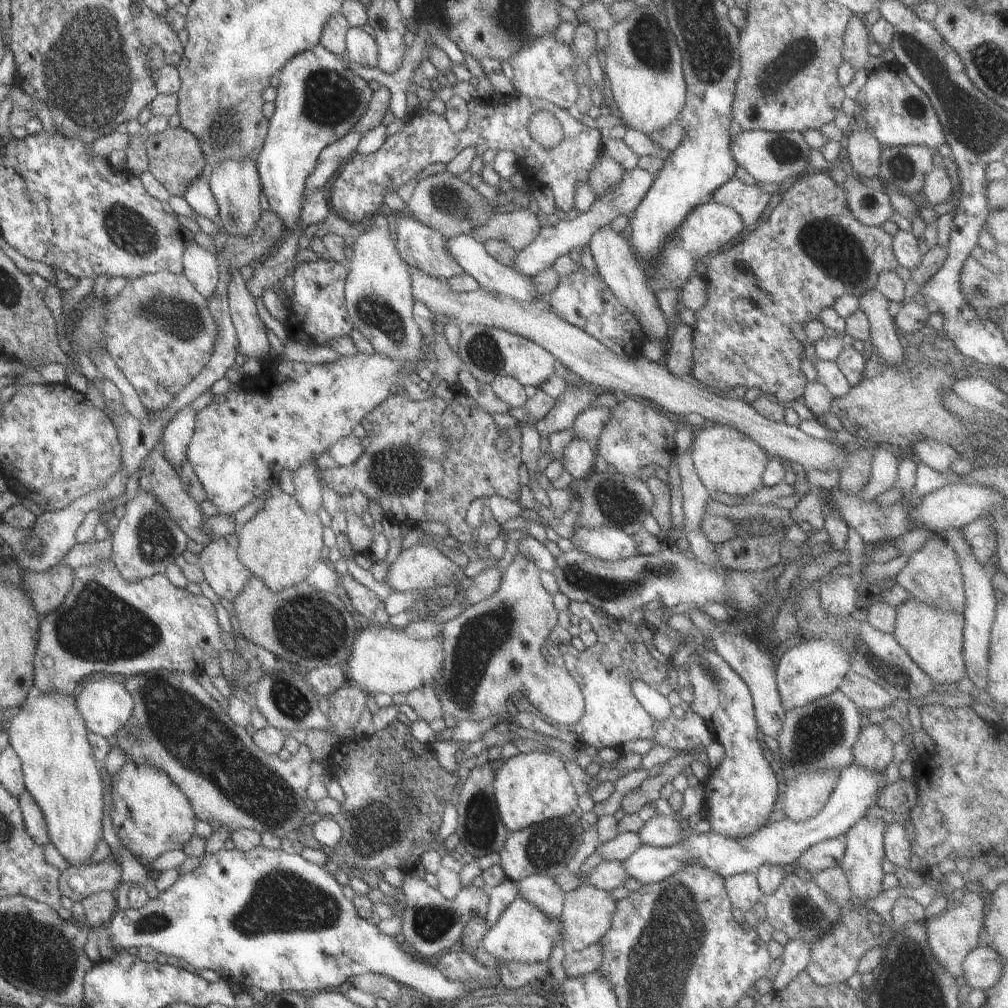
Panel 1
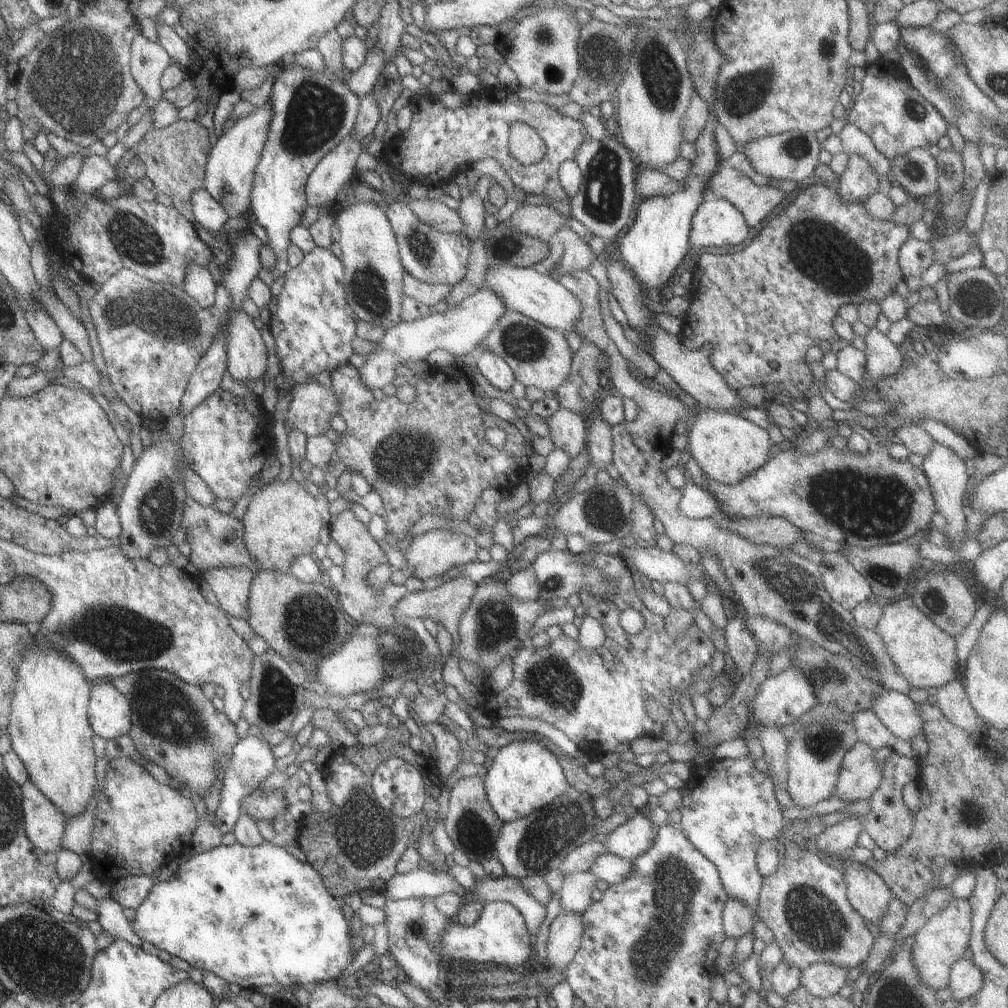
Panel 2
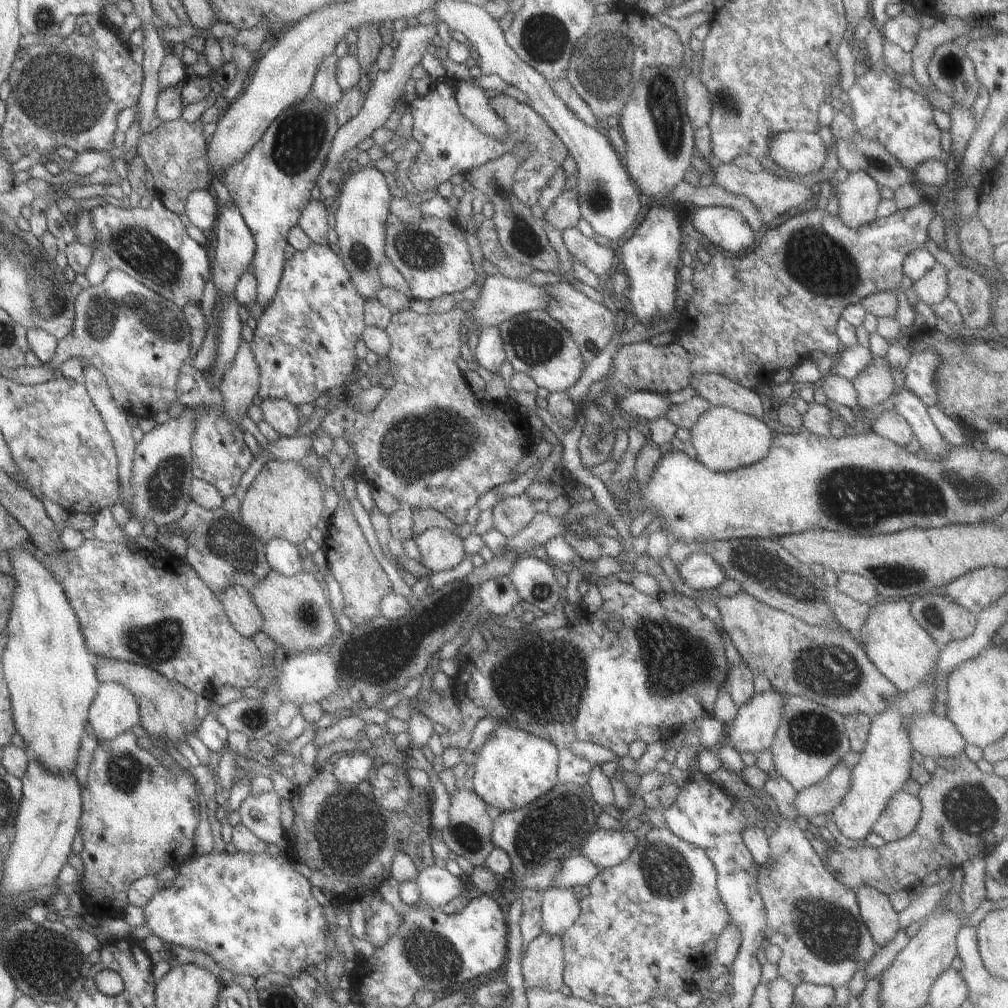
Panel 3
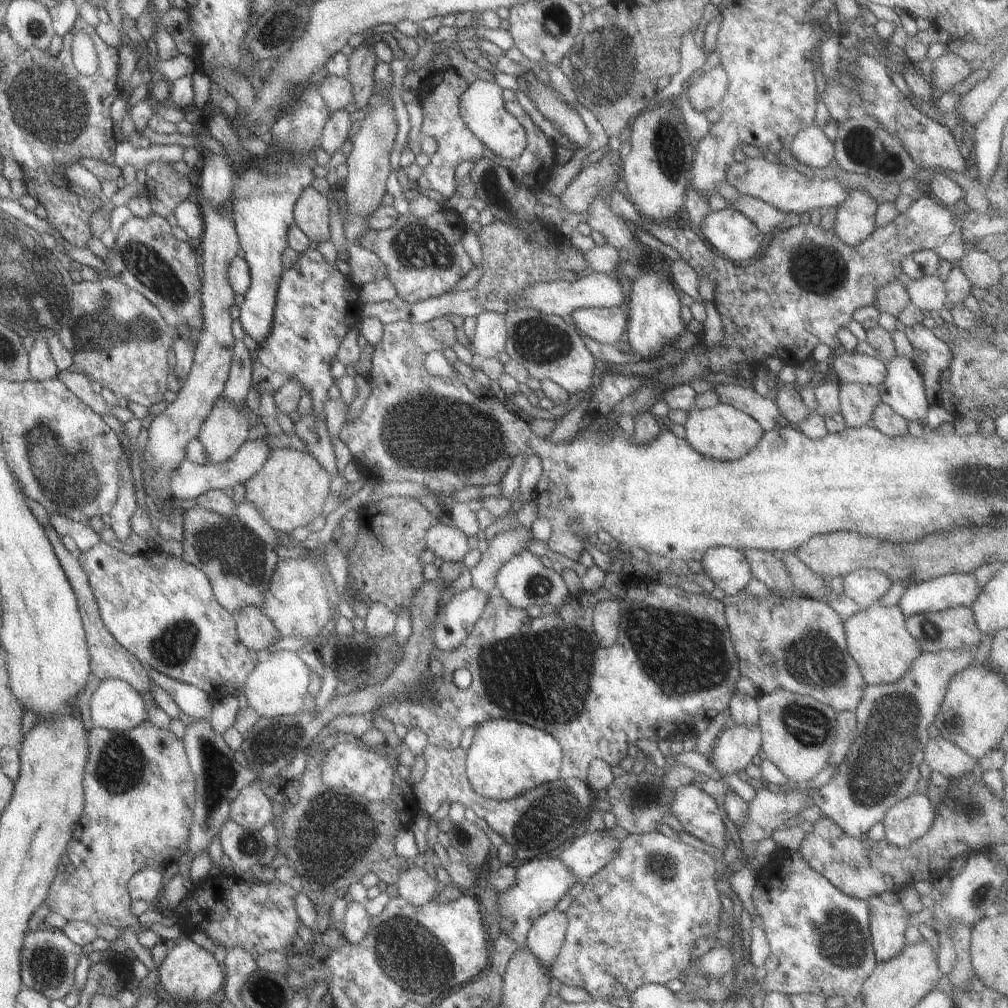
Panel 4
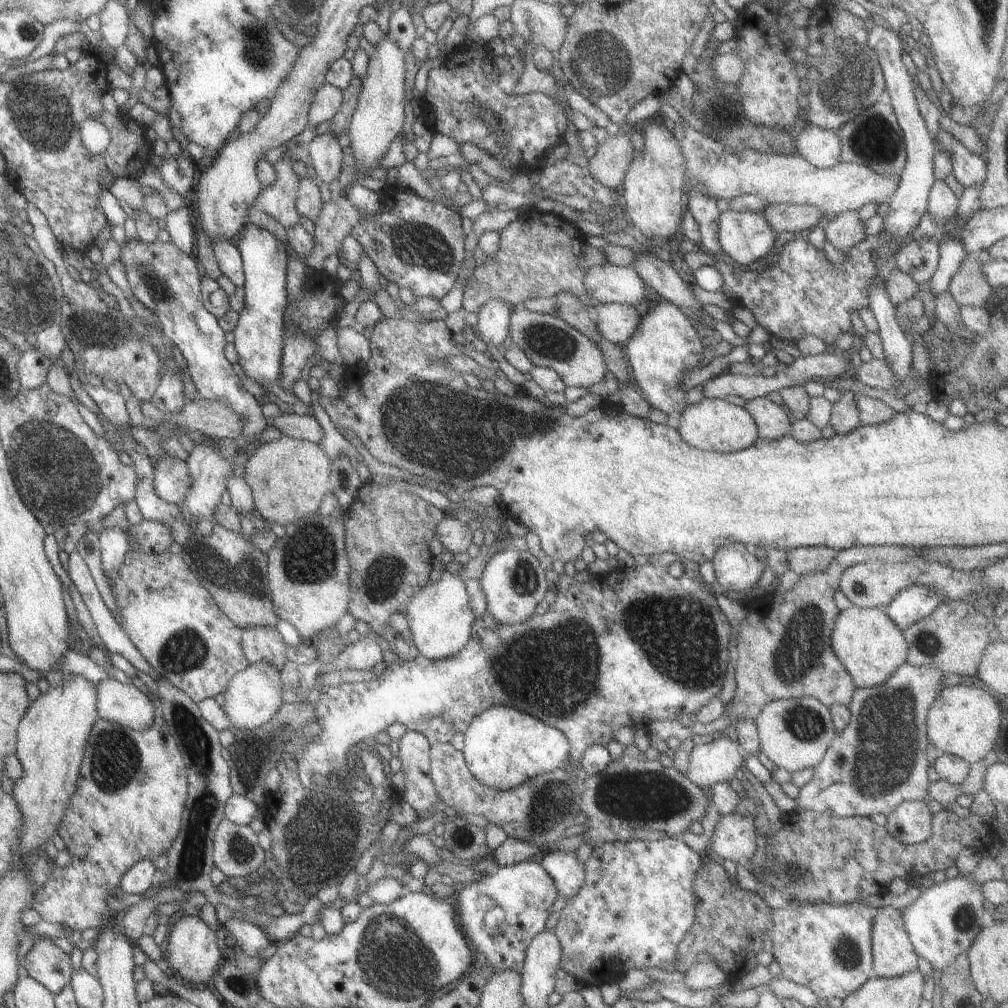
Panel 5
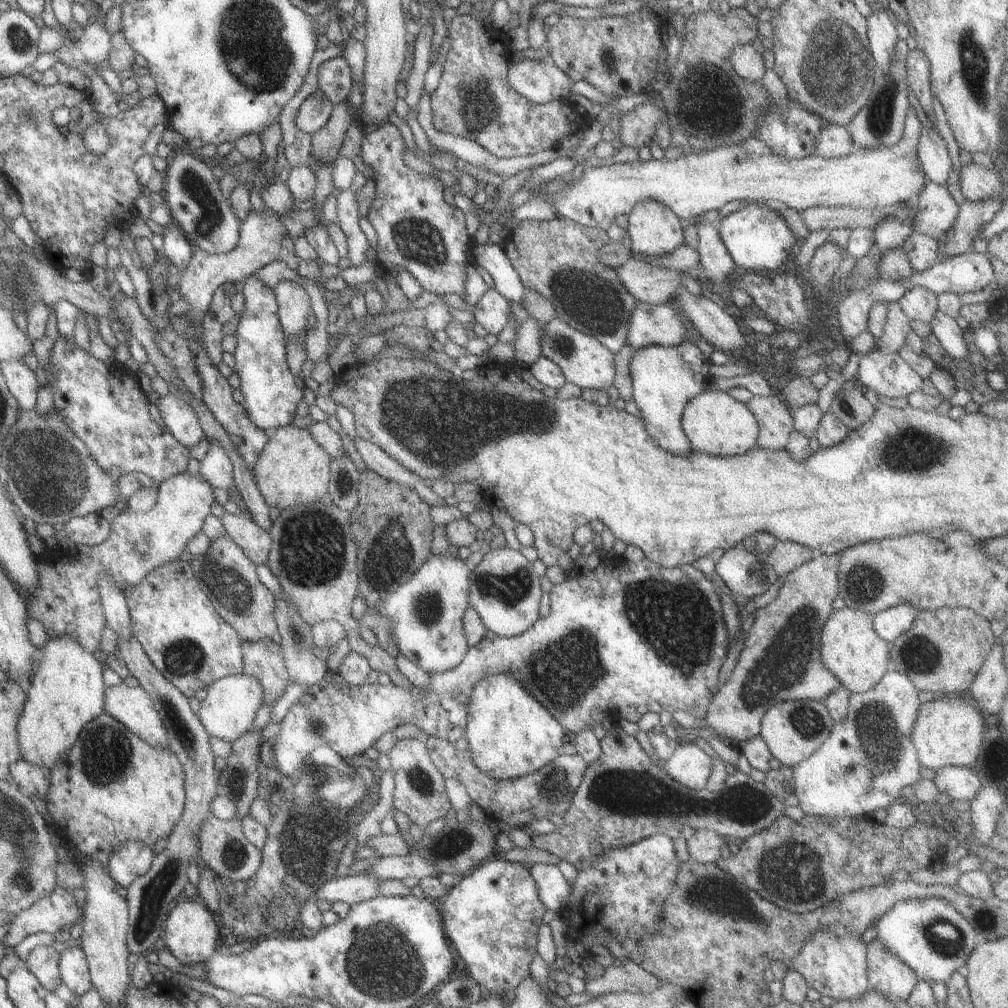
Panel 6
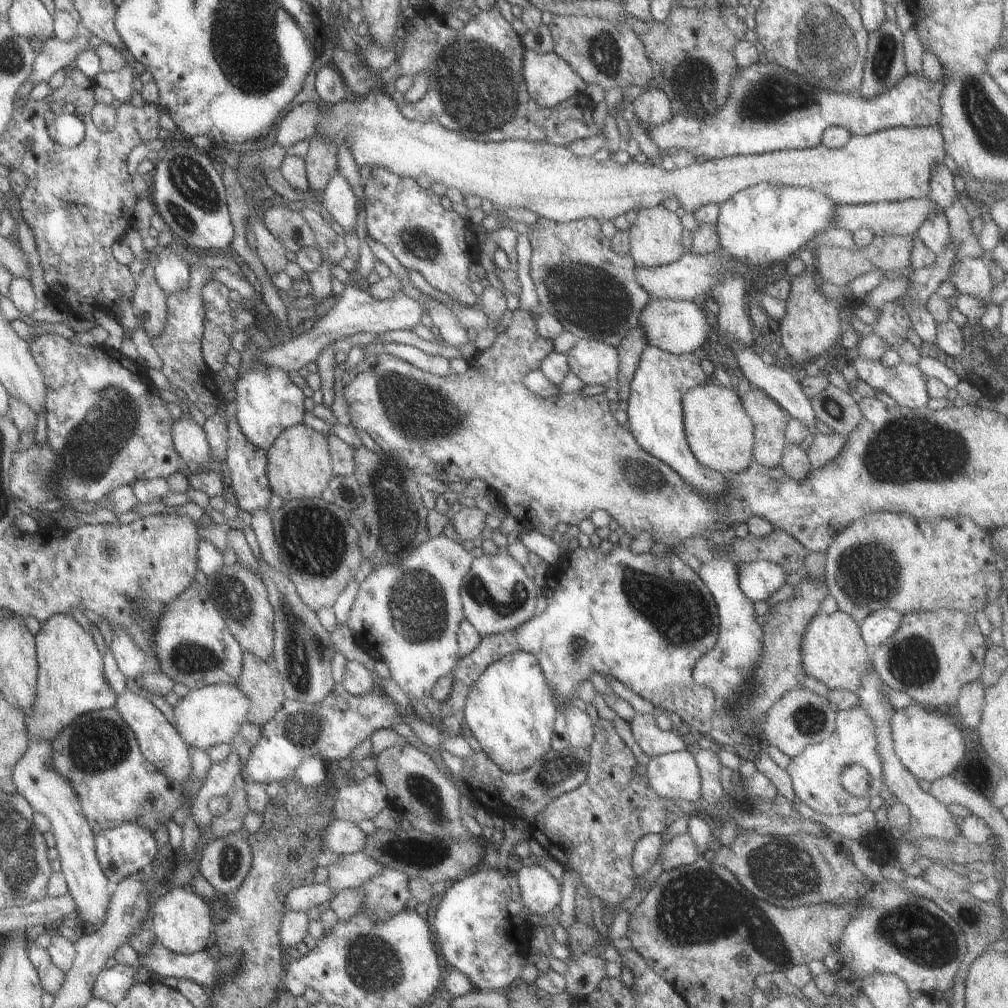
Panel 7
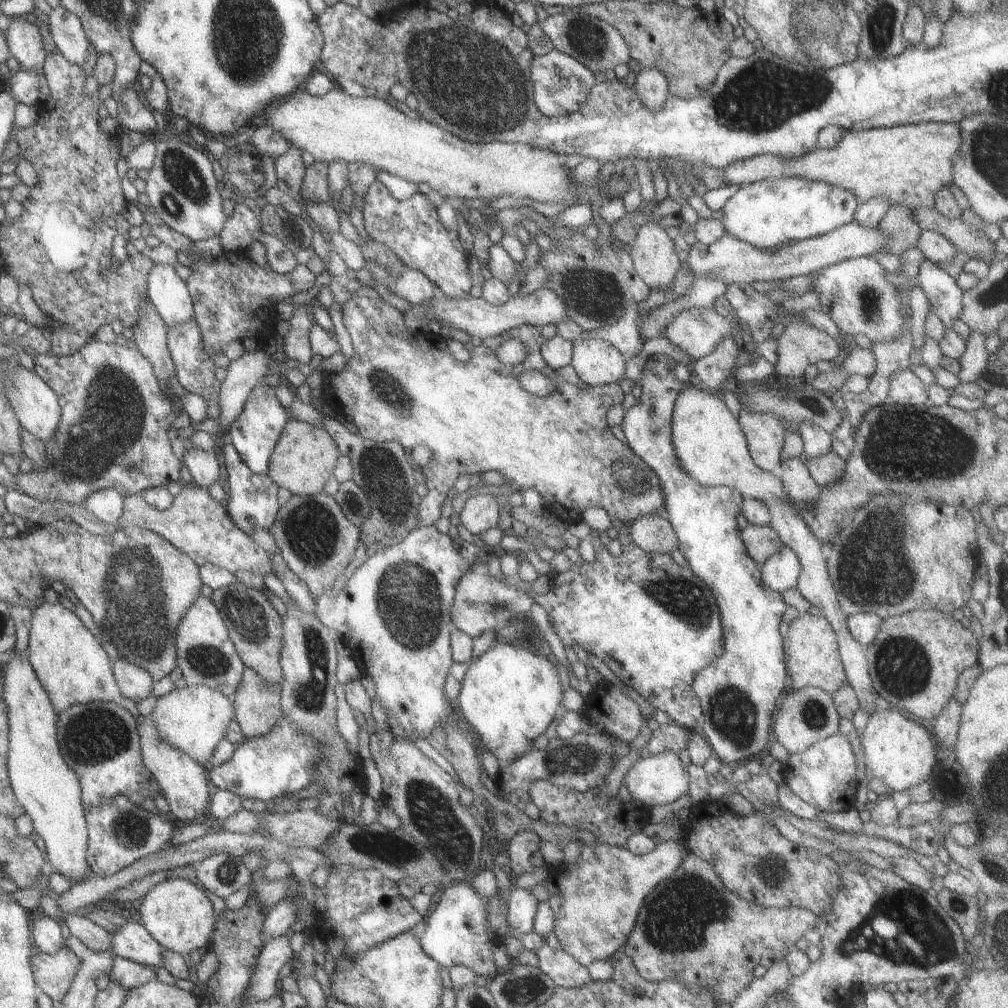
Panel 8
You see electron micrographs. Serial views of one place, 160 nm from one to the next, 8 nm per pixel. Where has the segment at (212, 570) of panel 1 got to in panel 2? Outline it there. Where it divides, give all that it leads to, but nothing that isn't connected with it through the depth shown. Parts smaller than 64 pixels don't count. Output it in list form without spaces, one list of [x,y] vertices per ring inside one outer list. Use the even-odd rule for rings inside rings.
[[[220,566],[203,571],[199,579],[204,579],[215,595],[219,608],[228,616],[244,619],[248,588],[254,572],[244,566]]]

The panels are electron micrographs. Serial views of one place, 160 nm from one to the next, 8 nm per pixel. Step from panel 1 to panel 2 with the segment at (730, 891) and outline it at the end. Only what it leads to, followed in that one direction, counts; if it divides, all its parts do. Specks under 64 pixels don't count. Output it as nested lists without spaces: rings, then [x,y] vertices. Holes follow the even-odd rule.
[[[726,897],[722,908],[722,929],[726,937],[738,939],[743,933],[751,932],[754,924],[754,912],[751,907],[731,897]]]

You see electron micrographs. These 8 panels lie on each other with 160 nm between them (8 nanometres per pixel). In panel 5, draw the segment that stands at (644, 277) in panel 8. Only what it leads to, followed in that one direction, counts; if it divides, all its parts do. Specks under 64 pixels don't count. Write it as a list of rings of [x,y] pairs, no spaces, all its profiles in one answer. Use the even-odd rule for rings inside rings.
[[[647,126],[640,133],[643,150],[634,154],[619,187],[621,208],[625,219],[647,239],[668,239],[678,230],[685,212],[684,192],[679,184],[684,180],[683,154],[669,130],[663,126]]]

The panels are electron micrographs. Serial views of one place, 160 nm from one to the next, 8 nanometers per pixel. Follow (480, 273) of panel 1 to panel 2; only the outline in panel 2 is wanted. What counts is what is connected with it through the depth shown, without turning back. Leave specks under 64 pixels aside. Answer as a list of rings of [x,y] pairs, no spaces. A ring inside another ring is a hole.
[[[489,263],[483,272],[483,284],[495,293],[506,309],[521,313],[535,322],[558,330],[571,330],[580,313],[580,302],[555,279],[541,275],[534,267],[512,267],[503,263]]]

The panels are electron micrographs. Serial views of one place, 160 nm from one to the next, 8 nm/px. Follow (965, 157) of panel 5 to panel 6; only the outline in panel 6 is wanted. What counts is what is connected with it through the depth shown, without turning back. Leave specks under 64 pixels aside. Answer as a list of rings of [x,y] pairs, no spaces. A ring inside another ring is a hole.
[[[973,162],[962,165],[959,169],[959,186],[968,201],[982,201],[1000,196],[999,173]]]

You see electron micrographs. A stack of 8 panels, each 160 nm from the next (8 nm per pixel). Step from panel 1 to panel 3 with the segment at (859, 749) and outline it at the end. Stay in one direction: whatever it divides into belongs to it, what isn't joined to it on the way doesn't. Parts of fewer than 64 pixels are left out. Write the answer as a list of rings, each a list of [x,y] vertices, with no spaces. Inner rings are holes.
[[[837,763],[821,781],[796,791],[793,808],[799,816],[813,817],[831,812],[845,797],[850,785],[850,768]]]

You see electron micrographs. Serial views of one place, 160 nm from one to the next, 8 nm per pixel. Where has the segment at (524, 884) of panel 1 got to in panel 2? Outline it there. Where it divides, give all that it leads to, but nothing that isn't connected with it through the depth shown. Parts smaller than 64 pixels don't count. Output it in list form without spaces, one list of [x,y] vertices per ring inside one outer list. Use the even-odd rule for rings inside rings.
[[[503,875],[499,878],[476,878],[471,888],[466,890],[466,898],[484,901],[505,901],[512,904],[523,917],[530,934],[537,934],[545,918],[545,905],[537,902],[529,894],[517,877]]]

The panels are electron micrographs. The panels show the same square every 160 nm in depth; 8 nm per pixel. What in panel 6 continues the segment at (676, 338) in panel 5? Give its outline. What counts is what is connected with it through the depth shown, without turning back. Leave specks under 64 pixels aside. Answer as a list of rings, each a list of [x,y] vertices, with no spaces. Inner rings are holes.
[[[688,339],[675,346],[649,345],[631,353],[628,373],[631,398],[639,409],[646,433],[656,445],[673,454],[687,454],[689,443],[681,430],[681,415],[686,402],[708,387],[709,358]]]

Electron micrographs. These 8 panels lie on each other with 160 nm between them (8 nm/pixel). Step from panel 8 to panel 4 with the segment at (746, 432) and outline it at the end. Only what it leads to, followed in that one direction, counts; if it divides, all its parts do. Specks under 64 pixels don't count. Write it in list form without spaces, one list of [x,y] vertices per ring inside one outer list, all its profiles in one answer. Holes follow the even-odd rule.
[[[715,384],[712,390],[718,395],[719,402],[743,411],[744,414],[755,420],[764,432],[776,426],[779,412],[775,402],[759,396],[752,387]]]

